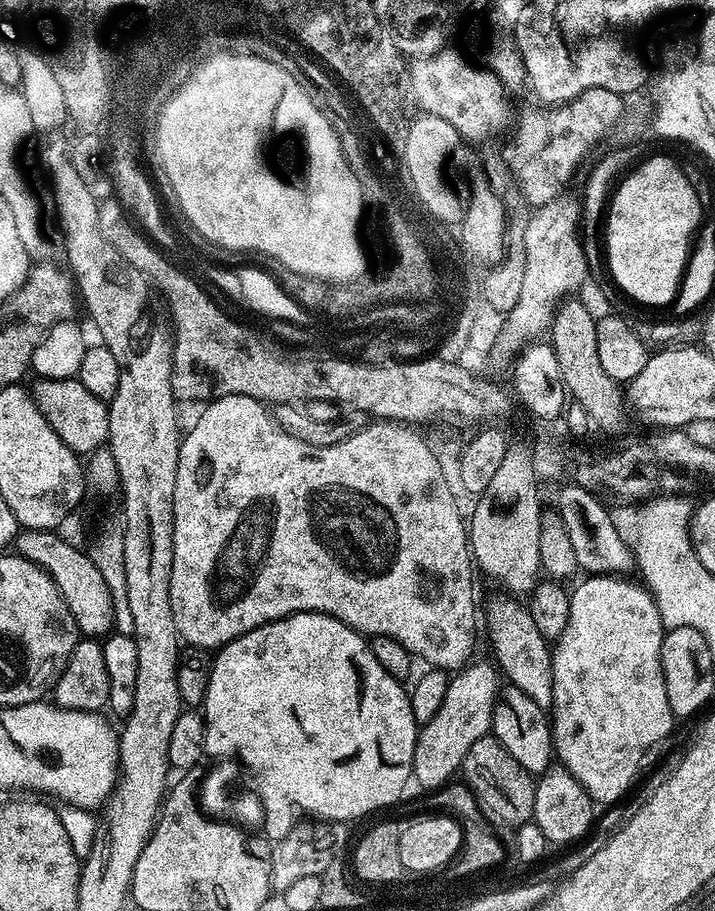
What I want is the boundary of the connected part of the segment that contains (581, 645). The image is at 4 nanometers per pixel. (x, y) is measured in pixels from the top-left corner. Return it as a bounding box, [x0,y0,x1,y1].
[550,574,674,806]

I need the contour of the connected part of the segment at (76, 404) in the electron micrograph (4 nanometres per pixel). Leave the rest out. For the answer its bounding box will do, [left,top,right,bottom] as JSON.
[31,378,108,454]

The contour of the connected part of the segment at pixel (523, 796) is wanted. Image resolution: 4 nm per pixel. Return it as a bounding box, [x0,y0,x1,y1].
[462,734,536,830]

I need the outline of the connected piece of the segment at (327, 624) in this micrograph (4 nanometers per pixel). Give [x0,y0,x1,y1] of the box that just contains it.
[202,612,418,842]

